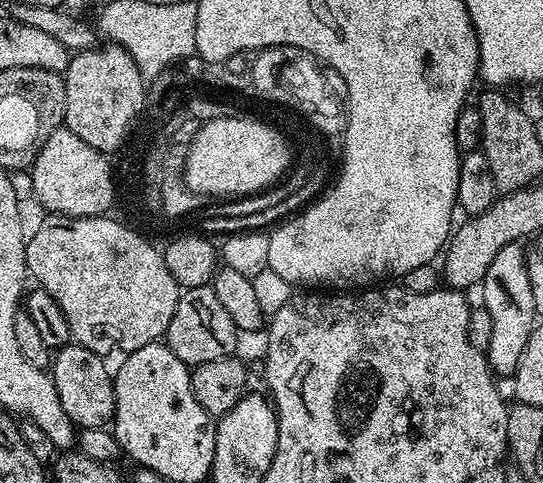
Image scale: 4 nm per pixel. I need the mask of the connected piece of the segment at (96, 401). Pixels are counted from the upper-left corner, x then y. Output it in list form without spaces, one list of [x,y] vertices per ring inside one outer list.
[[[77,343],[66,344],[53,356],[53,375],[57,386],[57,398],[65,406],[65,414],[76,429],[105,428],[115,418],[115,382],[112,369],[102,355]]]

